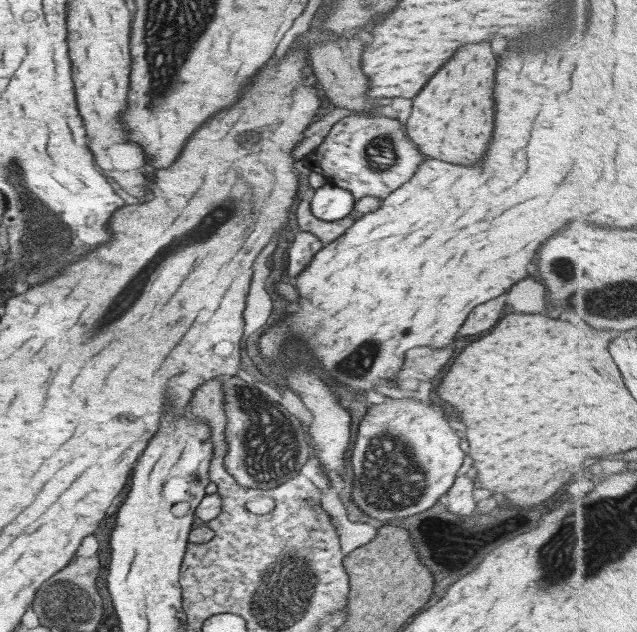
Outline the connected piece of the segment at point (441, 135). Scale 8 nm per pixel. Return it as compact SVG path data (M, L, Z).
M478 43L460 47L444 69L430 77L426 87L411 99L411 111L402 126L418 152L454 165L476 165L481 161L493 132L494 69L496 59L490 45Z

